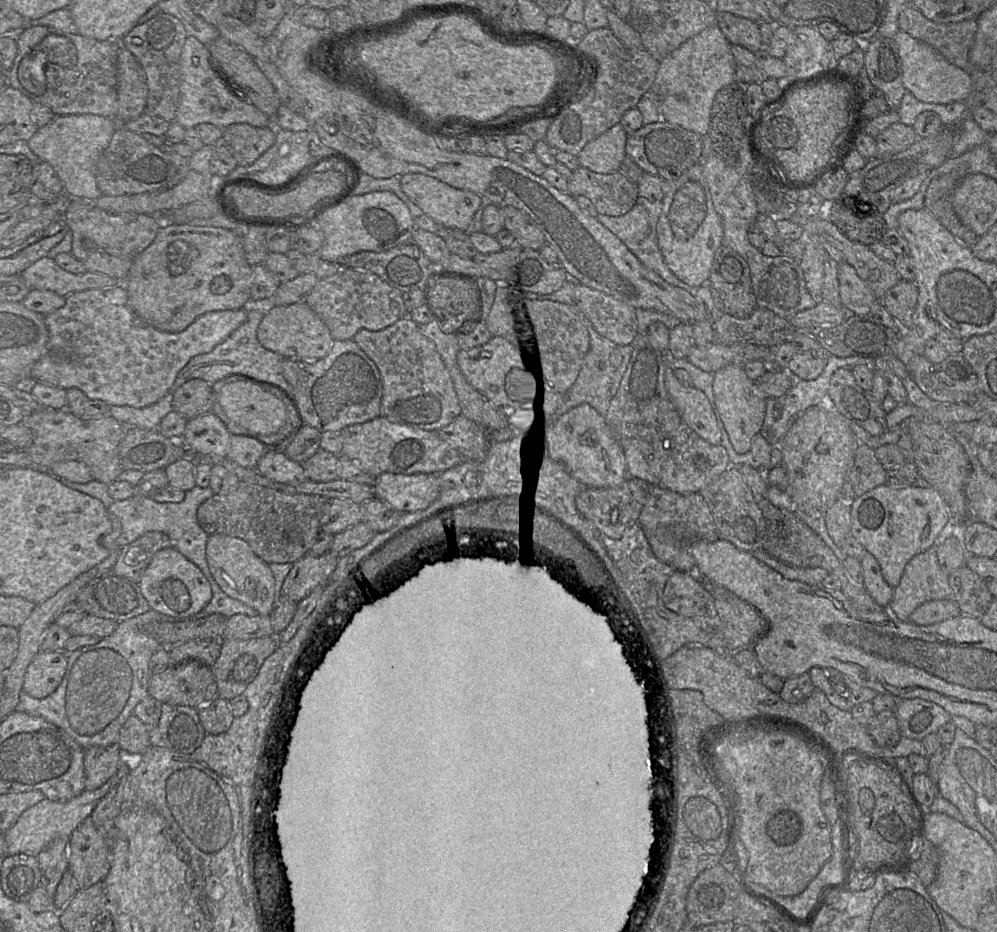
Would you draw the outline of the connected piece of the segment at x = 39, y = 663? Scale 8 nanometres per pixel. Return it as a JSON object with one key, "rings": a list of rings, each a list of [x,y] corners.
{"rings":[[[65,649],[37,653],[25,672],[22,691],[37,699],[53,693],[65,675],[68,653]]]}

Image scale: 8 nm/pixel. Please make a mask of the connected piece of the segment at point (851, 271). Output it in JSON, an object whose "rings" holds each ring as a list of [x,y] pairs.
{"rings":[[[846,262],[838,267],[839,293],[842,307],[848,314],[863,316],[870,313],[872,304],[877,300],[868,286],[857,275],[856,270]]]}

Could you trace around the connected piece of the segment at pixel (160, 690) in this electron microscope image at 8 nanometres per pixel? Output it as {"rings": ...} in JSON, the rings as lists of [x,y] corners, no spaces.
{"rings":[[[189,663],[175,668],[172,665],[151,674],[148,695],[161,704],[199,708],[218,696],[217,685],[207,665]]]}

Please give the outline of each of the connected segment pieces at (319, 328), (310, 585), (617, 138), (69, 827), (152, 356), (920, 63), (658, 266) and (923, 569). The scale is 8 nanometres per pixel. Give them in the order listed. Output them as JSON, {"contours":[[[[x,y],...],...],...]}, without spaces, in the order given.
{"contours":[[[[305,303],[275,306],[264,313],[257,329],[259,343],[285,359],[317,360],[325,357],[335,341],[325,323]]],[[[328,551],[318,556],[306,554],[294,562],[283,581],[281,598],[299,602],[317,587],[324,587],[330,581],[338,559]]],[[[615,124],[582,148],[577,156],[580,166],[601,174],[619,171],[626,157],[627,136],[623,126]]],[[[109,781],[95,790],[84,790],[66,801],[53,801],[48,798],[25,810],[16,823],[4,833],[6,856],[16,854],[37,855],[53,840],[69,838],[78,825],[90,816],[95,806],[110,790]]],[[[119,284],[115,287],[107,287],[101,289],[90,289],[78,291],[69,294],[65,297],[65,304],[56,311],[44,316],[45,324],[48,329],[48,342],[44,355],[31,368],[31,382],[47,384],[50,386],[70,389],[77,388],[81,390],[88,398],[92,400],[101,400],[109,406],[129,406],[133,408],[143,408],[154,404],[162,397],[164,397],[179,372],[186,366],[186,364],[195,356],[211,352],[217,345],[224,341],[235,329],[237,329],[247,318],[247,308],[236,310],[223,310],[208,312],[198,317],[192,324],[181,332],[164,332],[158,330],[141,318],[139,318],[128,305],[128,294],[125,286]]],[[[898,30],[894,37],[898,46],[903,74],[903,85],[919,101],[933,104],[965,102],[974,92],[970,75],[951,64],[943,55],[928,44]]],[[[638,196],[633,208],[626,214],[620,216],[607,216],[598,213],[596,218],[625,244],[645,267],[654,271],[670,285],[685,290],[691,290],[690,287],[671,272],[659,249],[656,226],[661,215],[662,208],[662,201],[650,201],[644,197]]],[[[933,545],[926,551],[914,556],[905,566],[900,583],[893,588],[893,598],[889,610],[901,621],[910,621],[913,611],[931,600],[954,600],[954,593],[948,582],[948,576],[938,563],[937,546]]]]}

